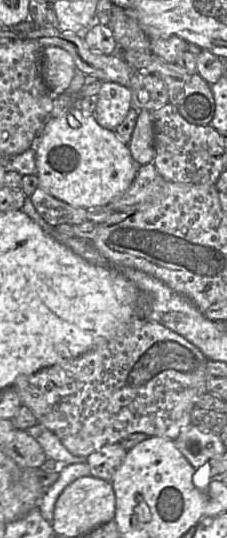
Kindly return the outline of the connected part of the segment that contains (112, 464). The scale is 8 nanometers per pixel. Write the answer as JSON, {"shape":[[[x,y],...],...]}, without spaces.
{"shape":[[[119,443],[107,444],[86,457],[90,476],[112,482],[114,474],[125,459],[127,450]]]}

